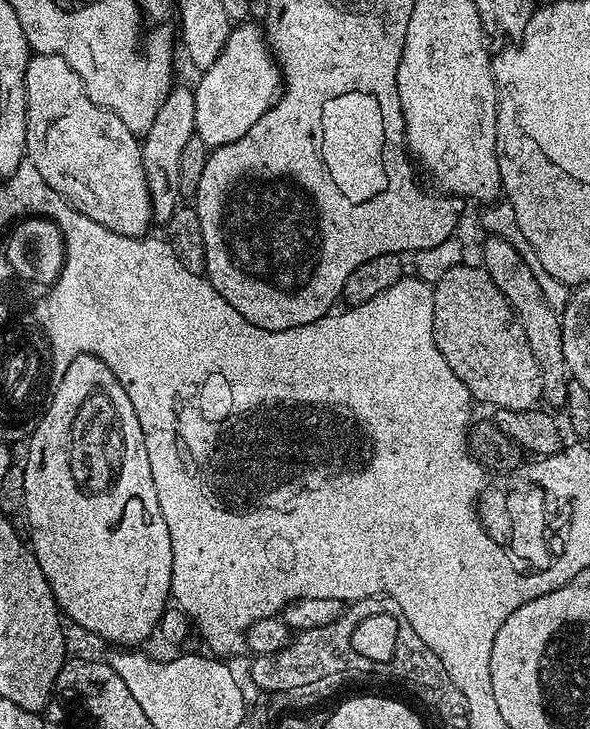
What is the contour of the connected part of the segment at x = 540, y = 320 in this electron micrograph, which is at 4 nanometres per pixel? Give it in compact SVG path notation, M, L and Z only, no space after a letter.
M488 236L485 241L482 267L490 274L494 286L502 290L506 302L512 304L522 330L526 330L526 342L530 342L530 354L534 354L536 364L540 367L543 403L567 405L570 377L566 358L562 354L562 326L557 309L552 308L550 302L546 302L546 294L542 294L542 286L538 286L530 266L526 266L522 254L518 254L518 250L514 250L514 246L506 242L506 238Z

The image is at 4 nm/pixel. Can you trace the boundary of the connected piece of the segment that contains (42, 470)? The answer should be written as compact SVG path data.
M76 356L69 361L66 374L58 382L53 396L44 409L44 415L36 424L36 429L27 437L28 461L23 461L26 478L26 502L24 512L28 516L28 528L32 531L30 547L38 558L38 566L42 566L42 574L46 574L46 582L50 582L50 590L56 599L61 613L68 616L80 628L101 636L104 640L116 644L112 646L140 646L148 635L155 633L160 626L160 619L165 608L169 607L172 595L172 567L174 554L170 546L170 530L166 530L166 518L162 518L162 506L158 506L158 490L154 490L154 474L150 474L150 458L146 458L146 442L142 438L142 426L138 426L138 414L134 414L134 406L130 406L130 398L126 398L126 390L122 390L122 382L114 378L114 370L106 366L96 356Z

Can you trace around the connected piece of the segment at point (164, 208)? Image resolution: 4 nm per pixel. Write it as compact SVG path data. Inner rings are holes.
M173 87L166 102L162 102L162 110L158 110L154 118L154 126L150 126L148 133L142 137L142 158L152 203L152 219L160 226L167 225L171 215L182 204L178 174L182 171L182 150L186 150L186 142L196 135L195 102L196 93L191 87Z

